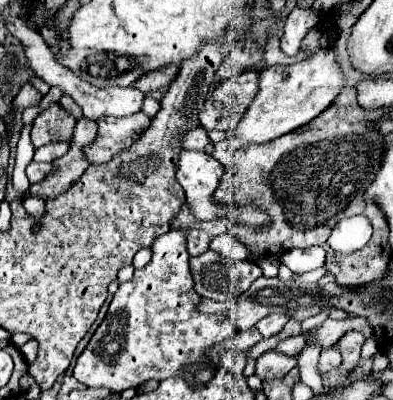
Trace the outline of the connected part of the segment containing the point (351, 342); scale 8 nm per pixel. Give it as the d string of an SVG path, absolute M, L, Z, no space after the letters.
M349 330L341 336L341 340L337 342L337 348L343 356L343 362L339 366L339 374L347 376L349 372L353 372L359 364L359 358L361 358L361 346L363 346L365 338L361 336L361 332L357 330Z

